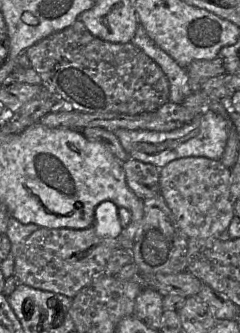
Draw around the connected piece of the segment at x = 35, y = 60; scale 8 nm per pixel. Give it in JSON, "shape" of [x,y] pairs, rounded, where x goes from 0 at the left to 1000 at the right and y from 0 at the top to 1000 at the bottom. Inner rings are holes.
{"shape":[[[329,54],[296,78],[167,120],[104,156],[129,201],[167,225],[175,255],[317,333],[563,348],[650,333],[704,303],[704,243],[646,183],[546,126],[463,129],[396,111]]]}

